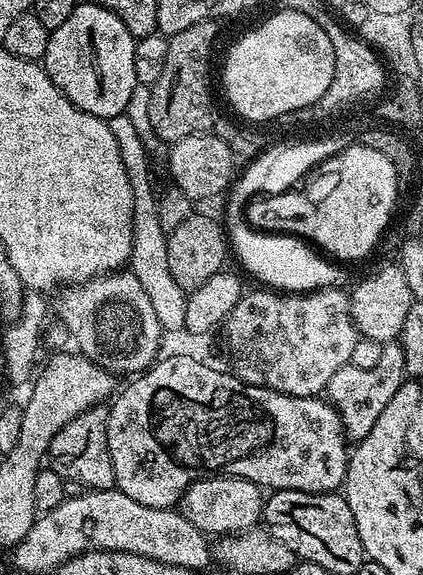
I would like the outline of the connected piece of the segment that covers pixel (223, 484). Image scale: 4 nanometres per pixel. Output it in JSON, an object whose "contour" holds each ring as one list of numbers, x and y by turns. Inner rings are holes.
{"contour":[[208,476,205,480,197,480,181,496,179,511,183,518,187,518,187,522,191,522,191,526,195,526,200,532,213,538,228,537,258,527,263,516,263,492,258,485,238,476]]}

